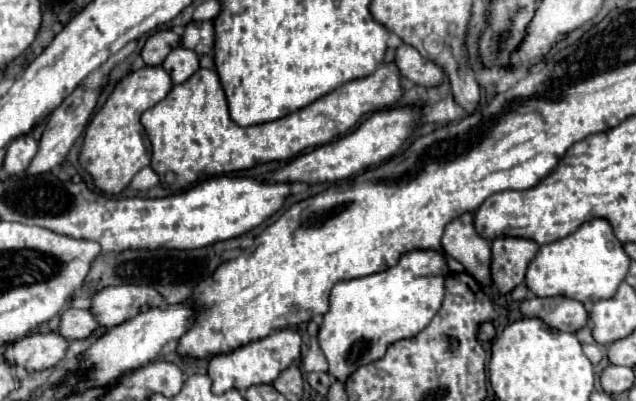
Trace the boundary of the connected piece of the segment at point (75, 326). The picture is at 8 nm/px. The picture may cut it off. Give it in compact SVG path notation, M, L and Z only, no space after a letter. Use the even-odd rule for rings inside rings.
M68 308L60 320L60 334L64 338L88 338L100 324L90 308Z

